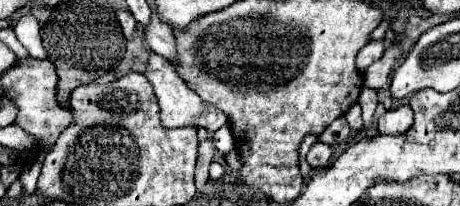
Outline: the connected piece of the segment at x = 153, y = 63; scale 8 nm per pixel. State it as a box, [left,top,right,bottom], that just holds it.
[143,52,227,132]

